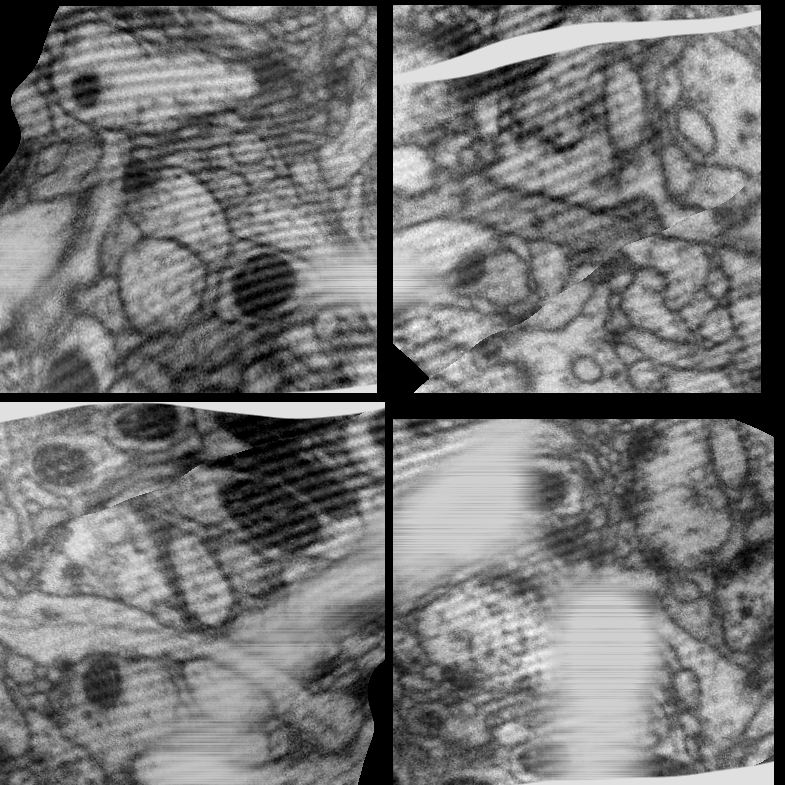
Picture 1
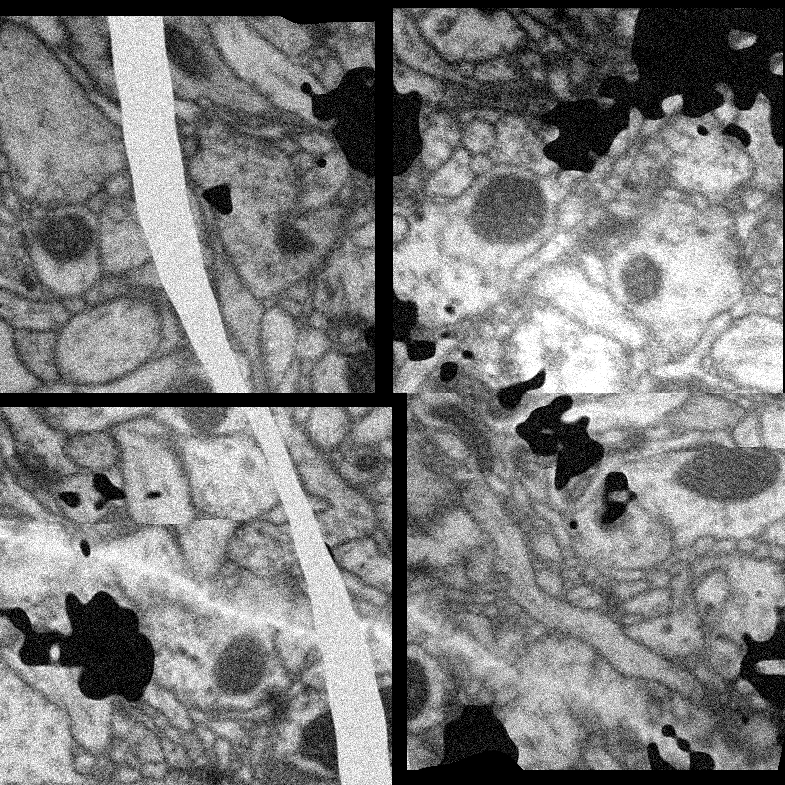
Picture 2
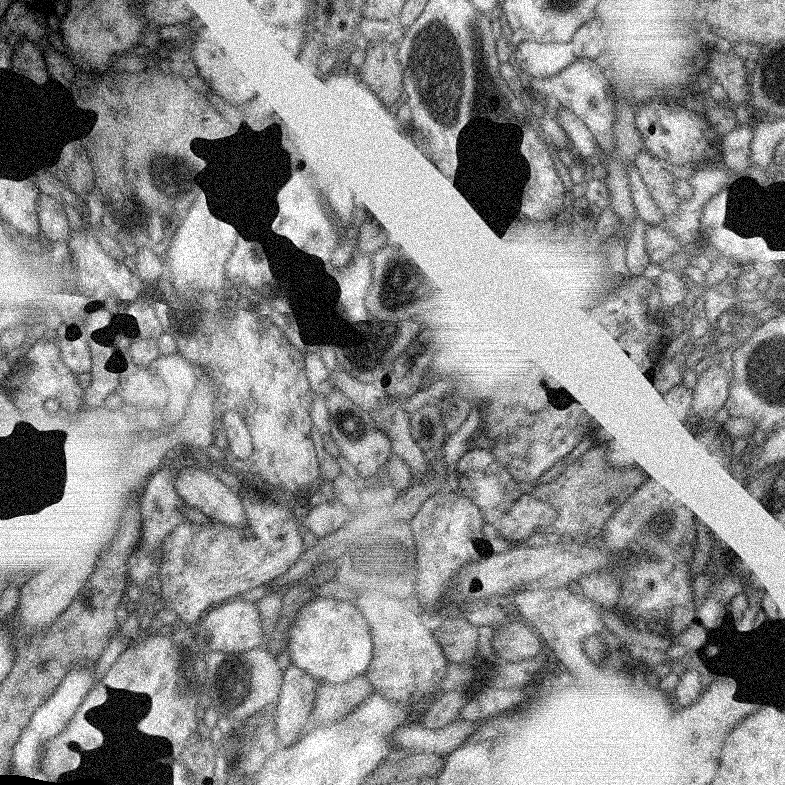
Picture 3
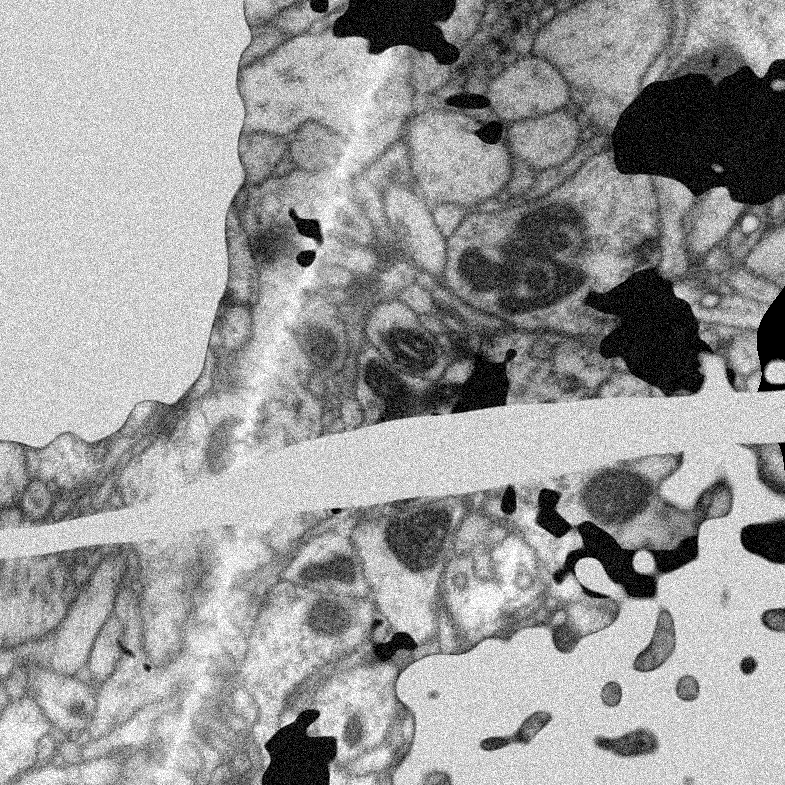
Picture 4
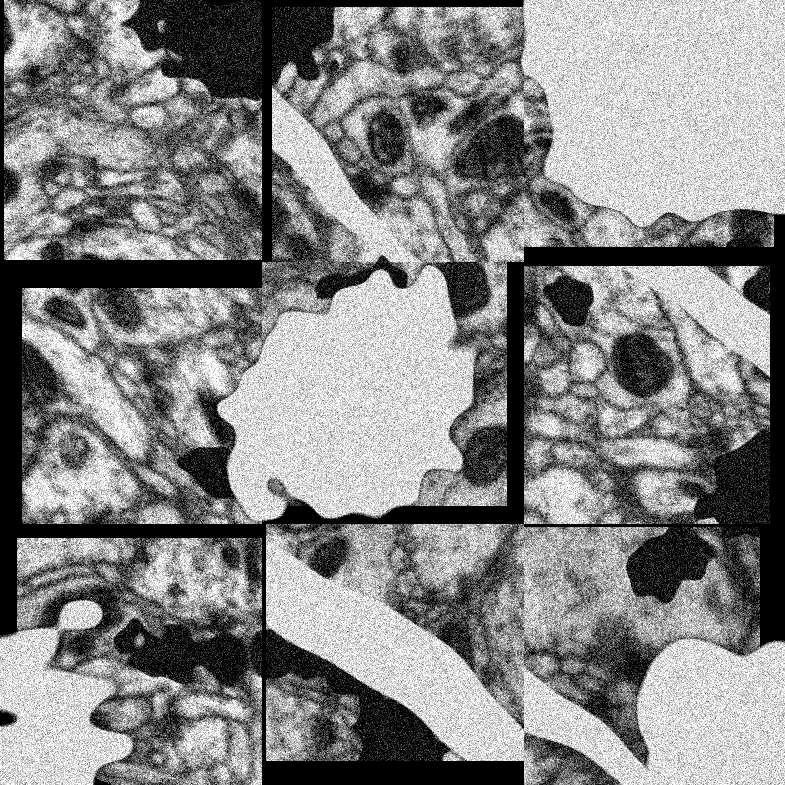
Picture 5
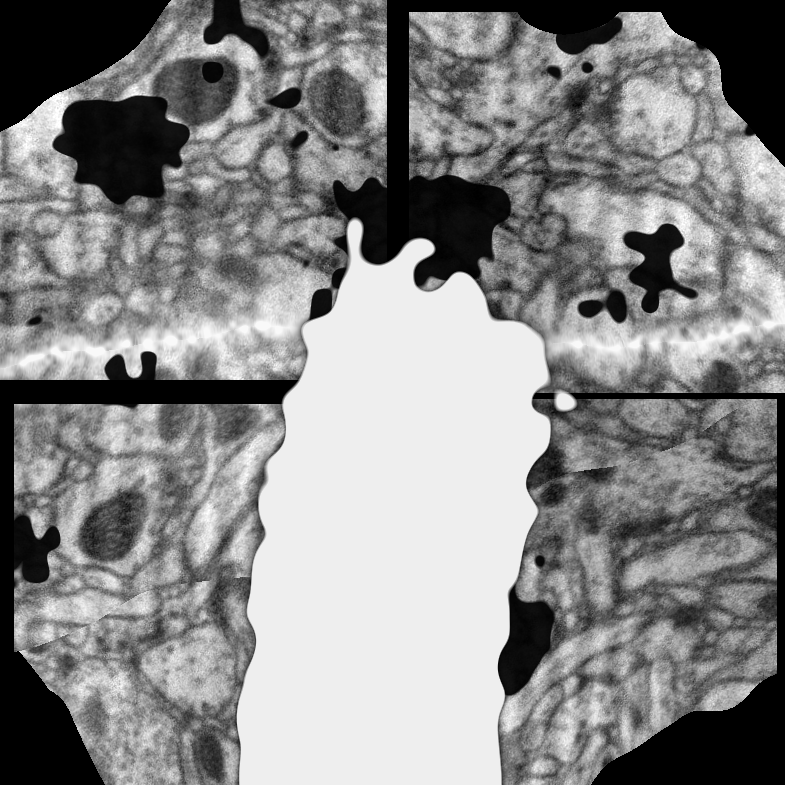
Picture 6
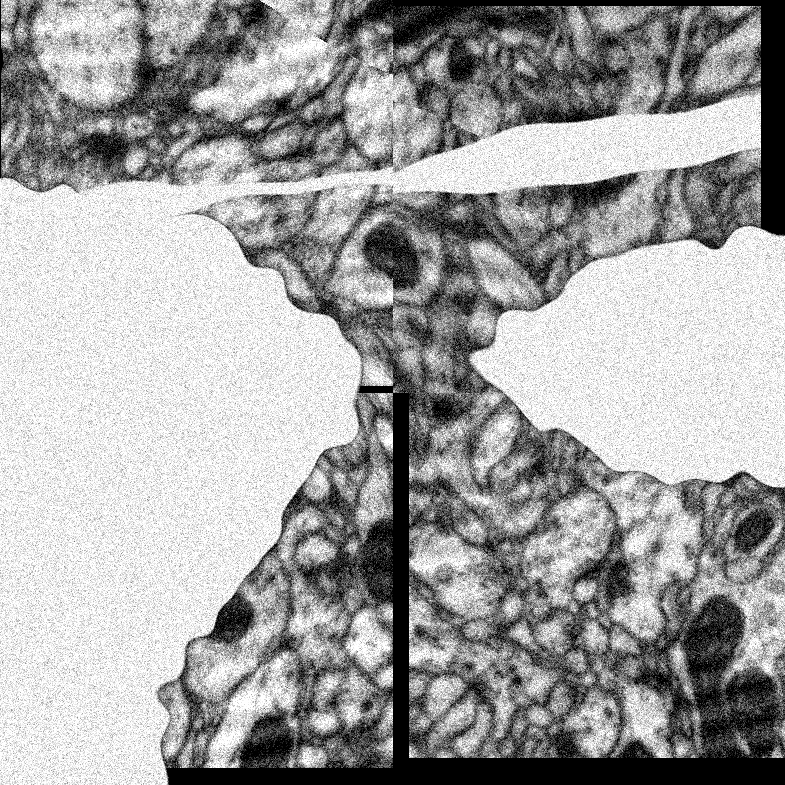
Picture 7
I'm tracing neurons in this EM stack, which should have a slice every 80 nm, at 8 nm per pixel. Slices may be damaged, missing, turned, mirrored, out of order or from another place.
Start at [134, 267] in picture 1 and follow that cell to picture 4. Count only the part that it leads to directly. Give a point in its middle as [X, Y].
[453, 159]

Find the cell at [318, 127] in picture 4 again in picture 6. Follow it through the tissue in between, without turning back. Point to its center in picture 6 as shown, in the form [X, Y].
[545, 232]

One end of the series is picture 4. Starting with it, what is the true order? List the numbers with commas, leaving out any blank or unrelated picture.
4, 5, 6, 2, 3, 1, 7

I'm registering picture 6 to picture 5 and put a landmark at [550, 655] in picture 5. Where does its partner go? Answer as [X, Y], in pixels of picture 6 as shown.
[636, 65]

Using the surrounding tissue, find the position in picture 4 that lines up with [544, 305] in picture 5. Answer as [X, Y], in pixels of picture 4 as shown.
[576, 339]

